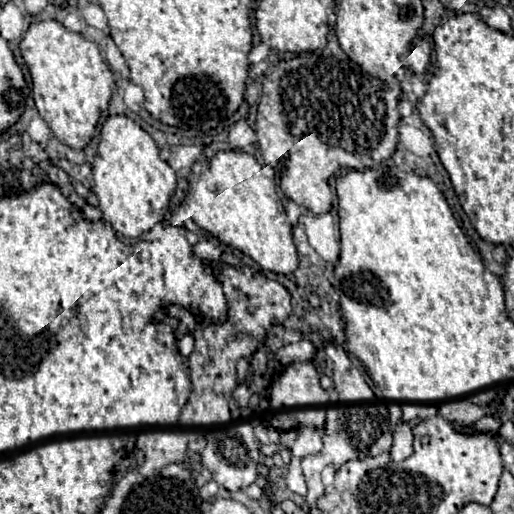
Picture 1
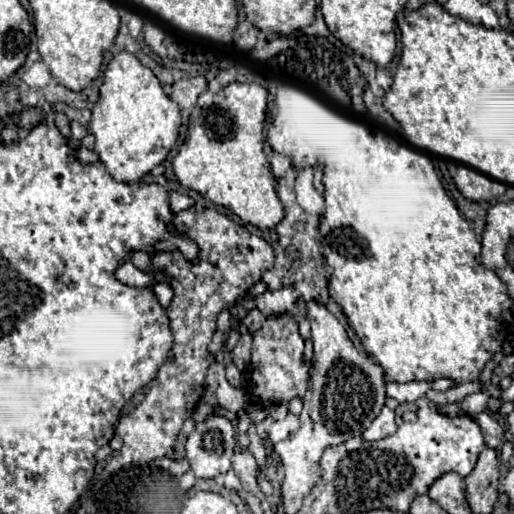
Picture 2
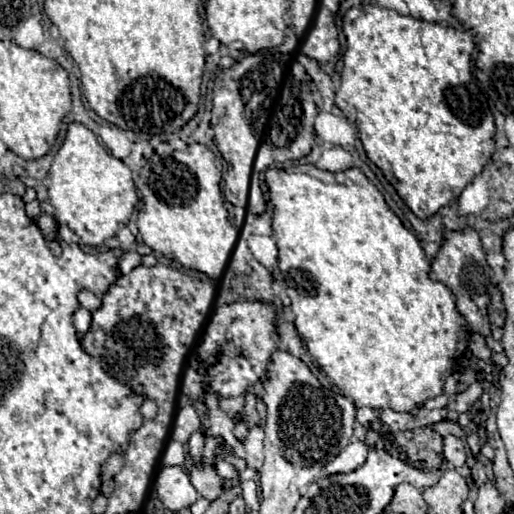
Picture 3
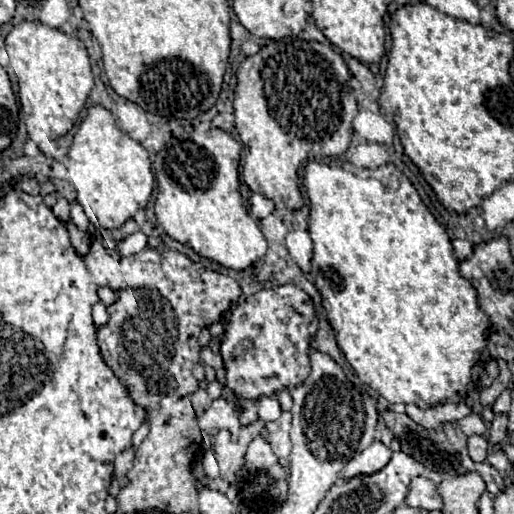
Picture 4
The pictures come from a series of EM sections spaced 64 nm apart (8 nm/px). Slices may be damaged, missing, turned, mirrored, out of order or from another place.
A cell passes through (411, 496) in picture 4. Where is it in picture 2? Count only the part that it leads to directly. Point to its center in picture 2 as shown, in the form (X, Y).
(449, 491)

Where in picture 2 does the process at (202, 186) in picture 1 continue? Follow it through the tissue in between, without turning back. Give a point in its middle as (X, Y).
(222, 155)

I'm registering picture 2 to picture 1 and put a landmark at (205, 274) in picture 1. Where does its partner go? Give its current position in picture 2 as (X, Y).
(185, 228)

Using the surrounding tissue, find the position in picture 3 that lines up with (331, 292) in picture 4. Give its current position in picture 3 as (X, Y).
(303, 299)

